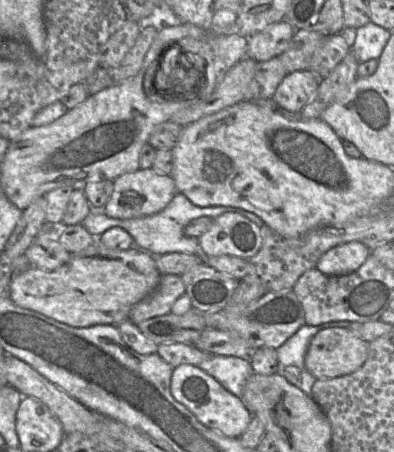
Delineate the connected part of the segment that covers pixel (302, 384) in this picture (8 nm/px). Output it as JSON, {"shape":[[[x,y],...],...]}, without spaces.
{"shape":[[[331,321],[318,326],[304,324],[284,344],[276,349],[278,358],[277,374],[284,377],[306,395],[311,396],[316,378],[305,367],[305,355],[311,339],[321,330],[348,328],[349,321]]]}

